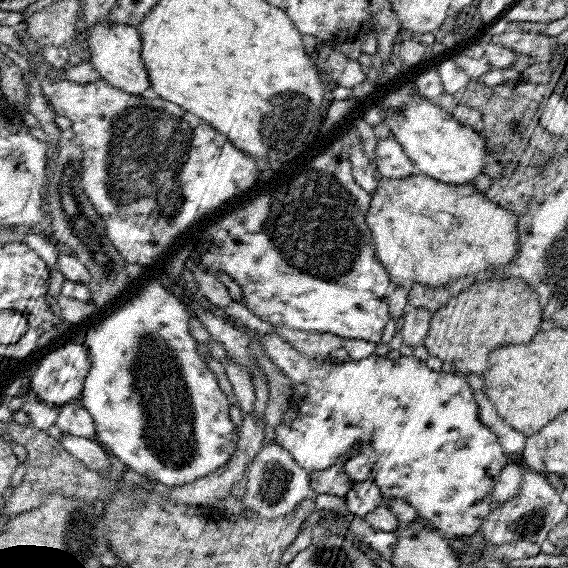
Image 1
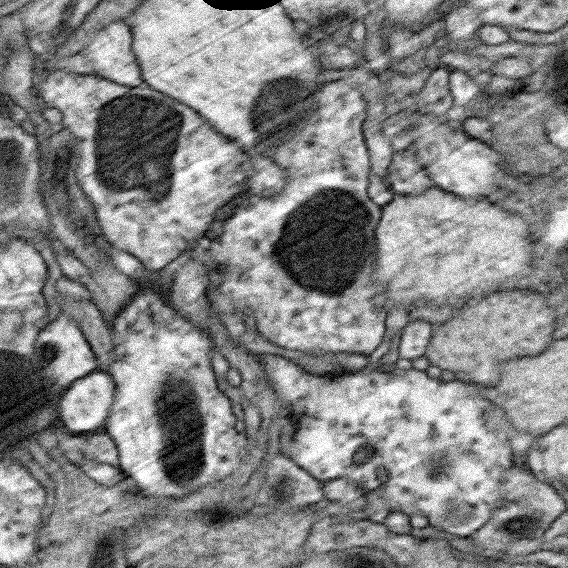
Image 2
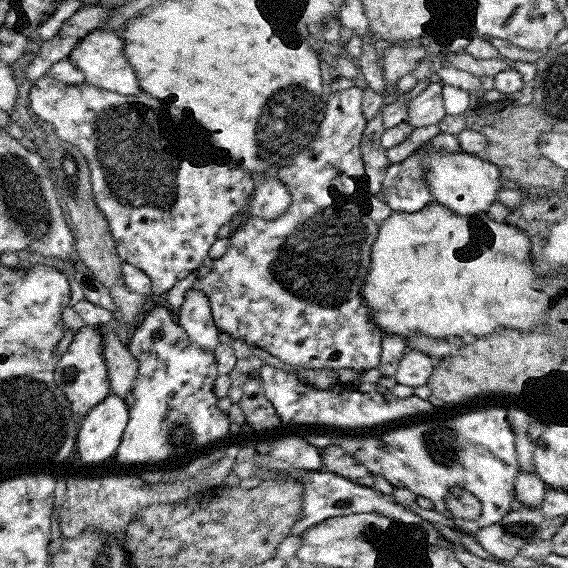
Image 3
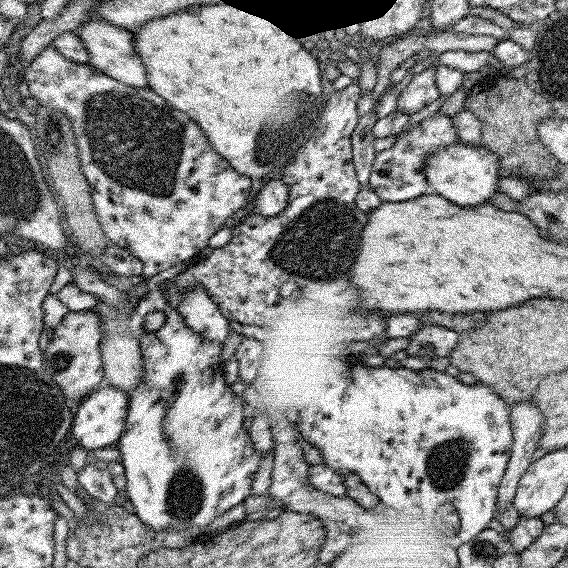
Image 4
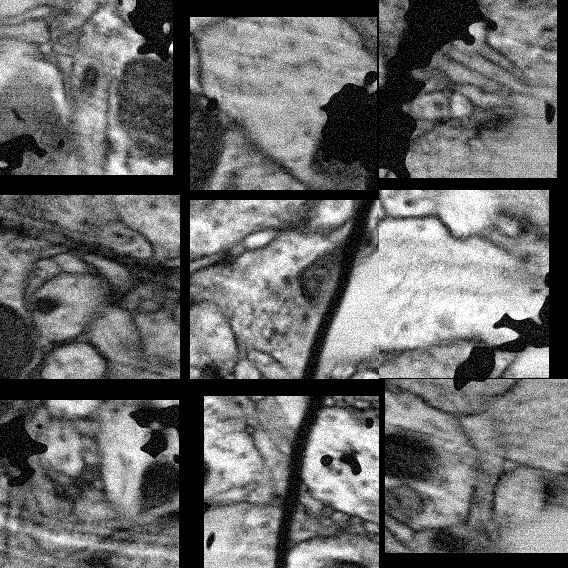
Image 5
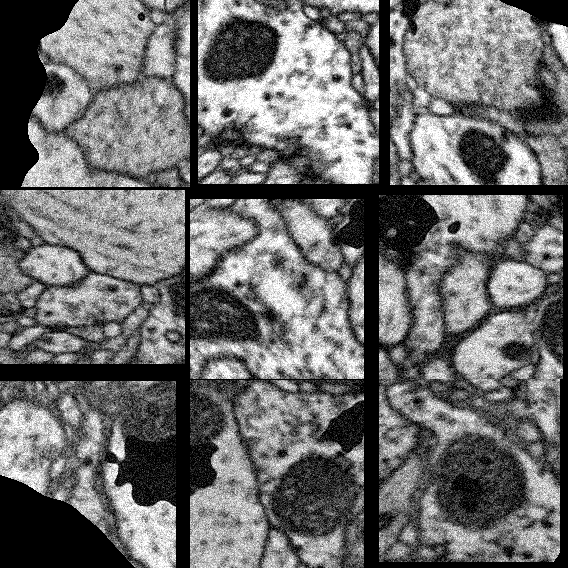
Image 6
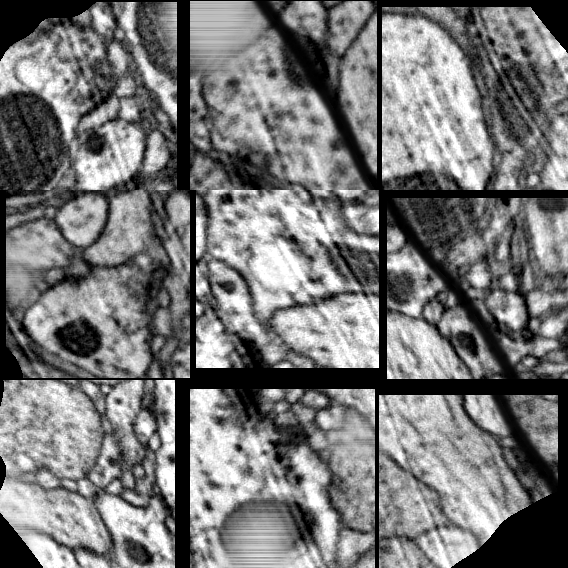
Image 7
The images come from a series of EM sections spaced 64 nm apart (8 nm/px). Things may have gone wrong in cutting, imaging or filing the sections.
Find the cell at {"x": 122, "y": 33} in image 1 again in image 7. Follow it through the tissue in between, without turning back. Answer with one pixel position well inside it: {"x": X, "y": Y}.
{"x": 351, "y": 14}

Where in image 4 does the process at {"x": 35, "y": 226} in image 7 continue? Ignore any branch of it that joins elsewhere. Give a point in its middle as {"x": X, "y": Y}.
{"x": 94, "y": 478}

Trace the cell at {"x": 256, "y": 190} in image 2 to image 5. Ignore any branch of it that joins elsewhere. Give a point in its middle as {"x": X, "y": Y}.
{"x": 337, "y": 207}

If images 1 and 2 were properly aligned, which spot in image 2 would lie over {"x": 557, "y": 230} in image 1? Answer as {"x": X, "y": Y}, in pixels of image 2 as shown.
{"x": 564, "y": 239}

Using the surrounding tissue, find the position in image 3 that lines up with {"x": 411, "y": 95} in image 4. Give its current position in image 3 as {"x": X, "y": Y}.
{"x": 420, "y": 107}

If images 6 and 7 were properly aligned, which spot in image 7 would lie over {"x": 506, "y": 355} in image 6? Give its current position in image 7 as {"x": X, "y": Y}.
{"x": 102, "y": 142}

